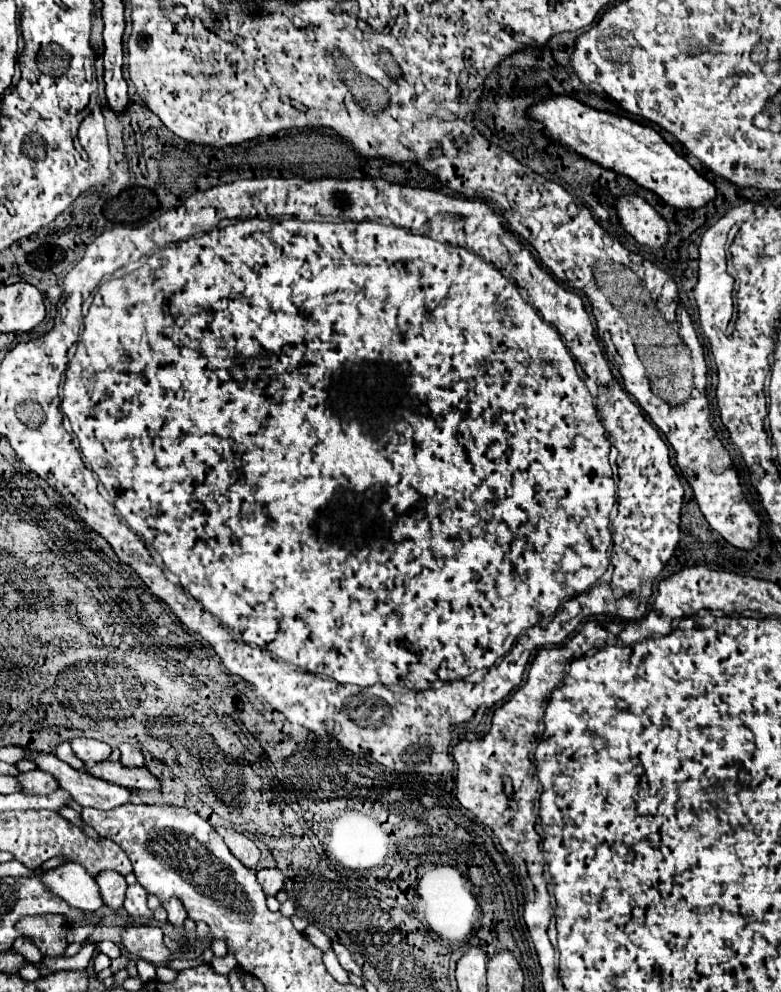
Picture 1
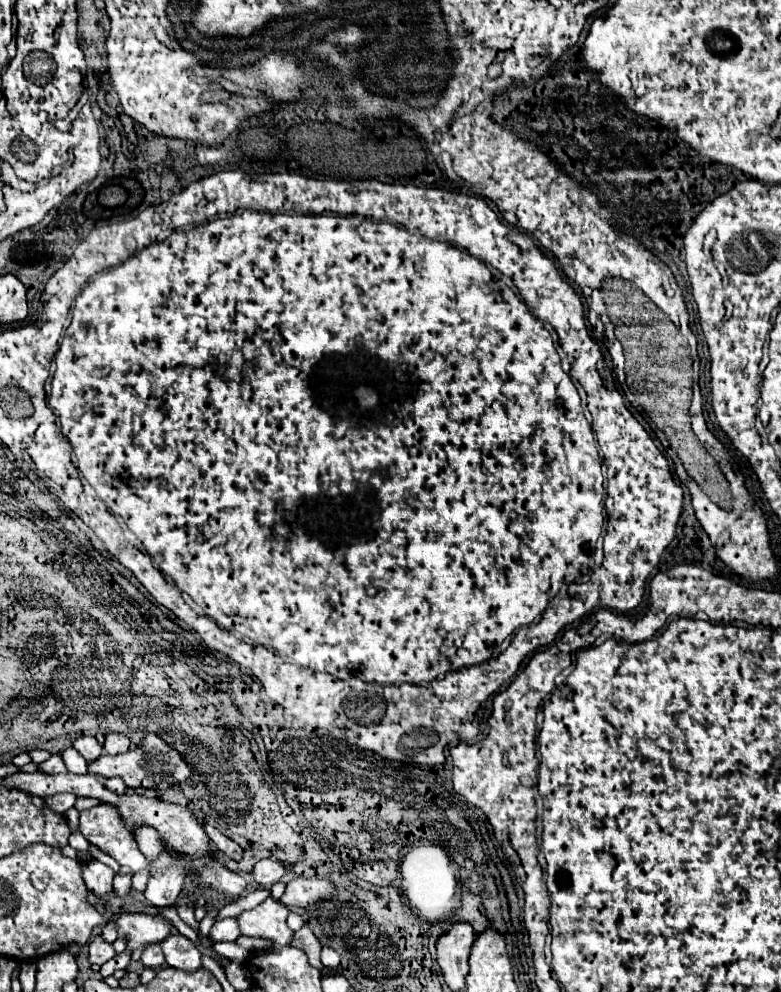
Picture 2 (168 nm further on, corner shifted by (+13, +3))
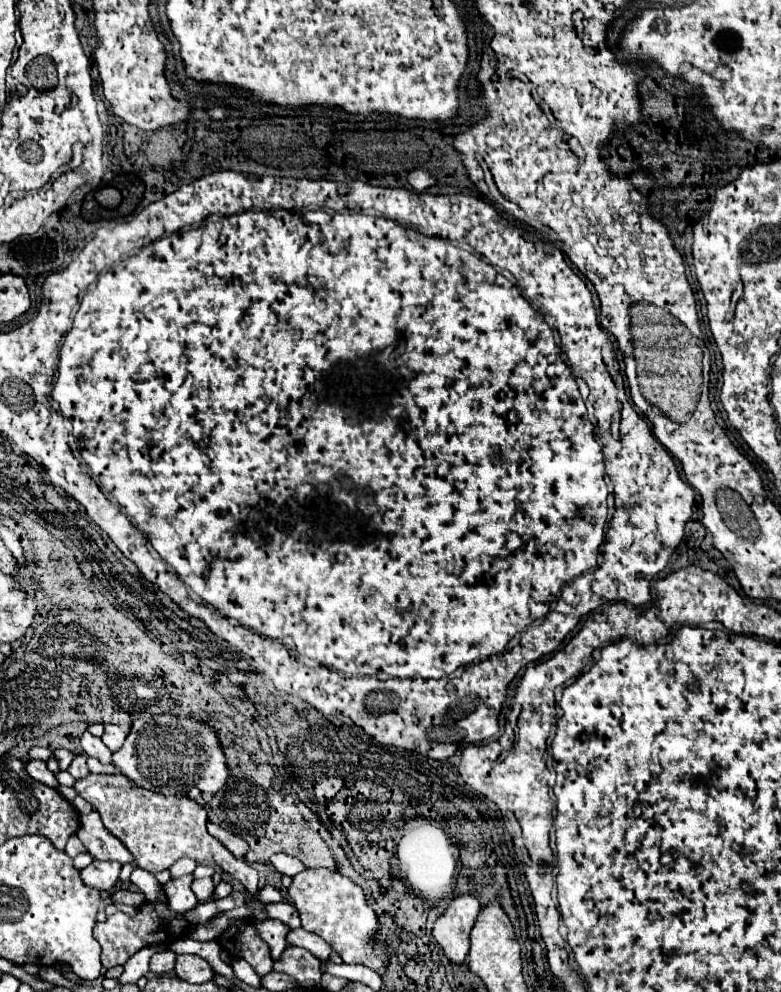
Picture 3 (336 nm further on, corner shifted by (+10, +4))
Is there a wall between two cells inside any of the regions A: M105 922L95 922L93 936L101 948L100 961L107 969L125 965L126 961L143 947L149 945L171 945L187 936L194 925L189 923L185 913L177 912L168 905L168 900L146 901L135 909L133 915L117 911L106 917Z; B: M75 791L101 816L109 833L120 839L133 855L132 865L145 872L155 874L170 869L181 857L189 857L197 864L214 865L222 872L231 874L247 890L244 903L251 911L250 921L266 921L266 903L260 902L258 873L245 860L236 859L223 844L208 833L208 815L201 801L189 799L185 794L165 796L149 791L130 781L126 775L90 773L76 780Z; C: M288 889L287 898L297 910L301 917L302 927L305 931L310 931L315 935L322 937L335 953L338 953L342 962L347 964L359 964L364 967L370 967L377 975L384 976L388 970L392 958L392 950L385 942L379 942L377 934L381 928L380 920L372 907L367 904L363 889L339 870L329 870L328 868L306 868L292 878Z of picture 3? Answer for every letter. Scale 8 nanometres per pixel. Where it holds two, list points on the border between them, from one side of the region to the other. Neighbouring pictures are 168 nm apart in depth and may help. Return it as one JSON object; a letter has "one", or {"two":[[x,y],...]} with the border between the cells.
{"A":"one","B":"one","C":"one"}

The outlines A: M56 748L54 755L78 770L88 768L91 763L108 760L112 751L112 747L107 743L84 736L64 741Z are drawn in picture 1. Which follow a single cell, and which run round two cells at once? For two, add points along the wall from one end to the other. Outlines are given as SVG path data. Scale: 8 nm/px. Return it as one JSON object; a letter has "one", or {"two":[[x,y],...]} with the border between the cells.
{"A":{"two":[[70,741],[72,750],[88,765]]}}

